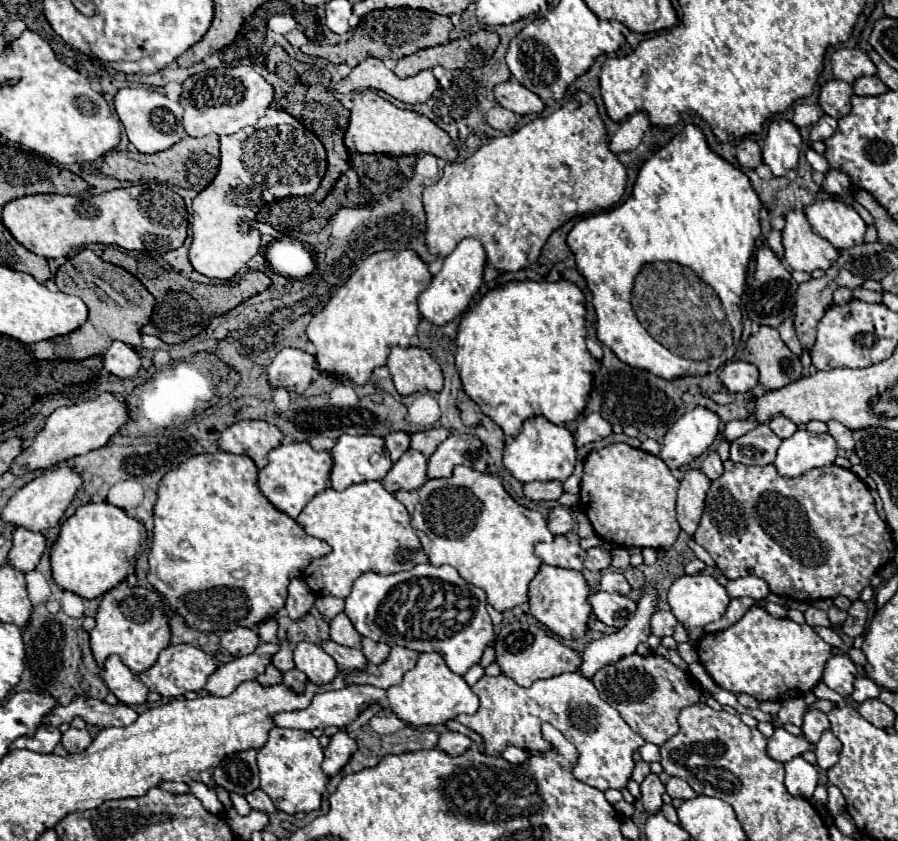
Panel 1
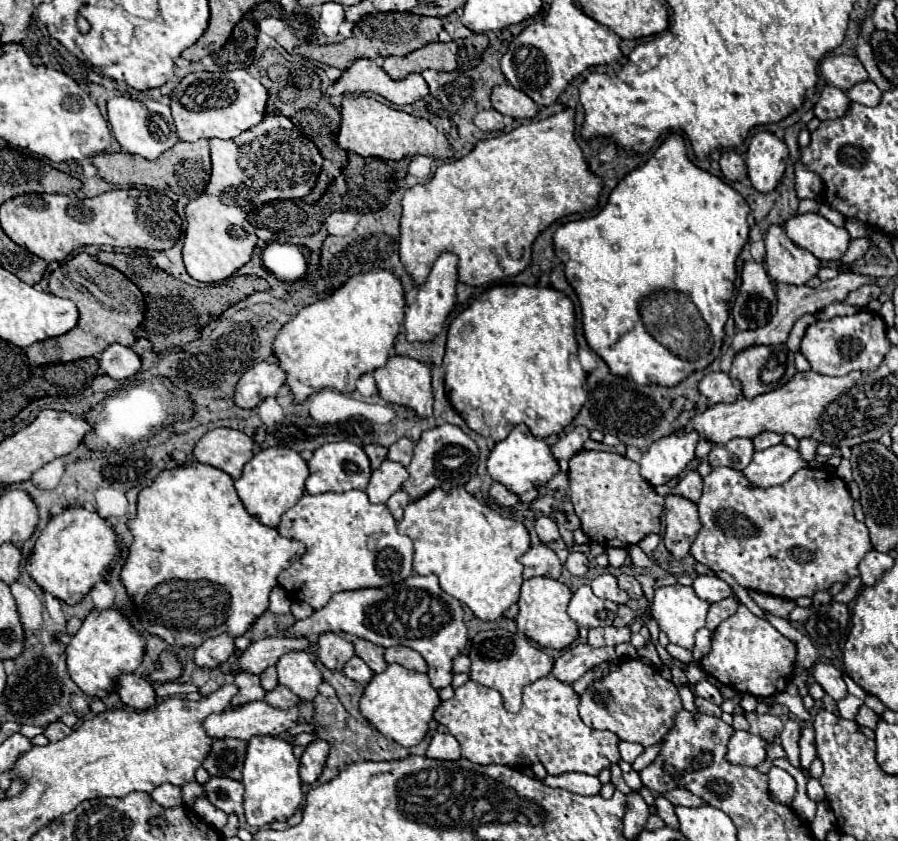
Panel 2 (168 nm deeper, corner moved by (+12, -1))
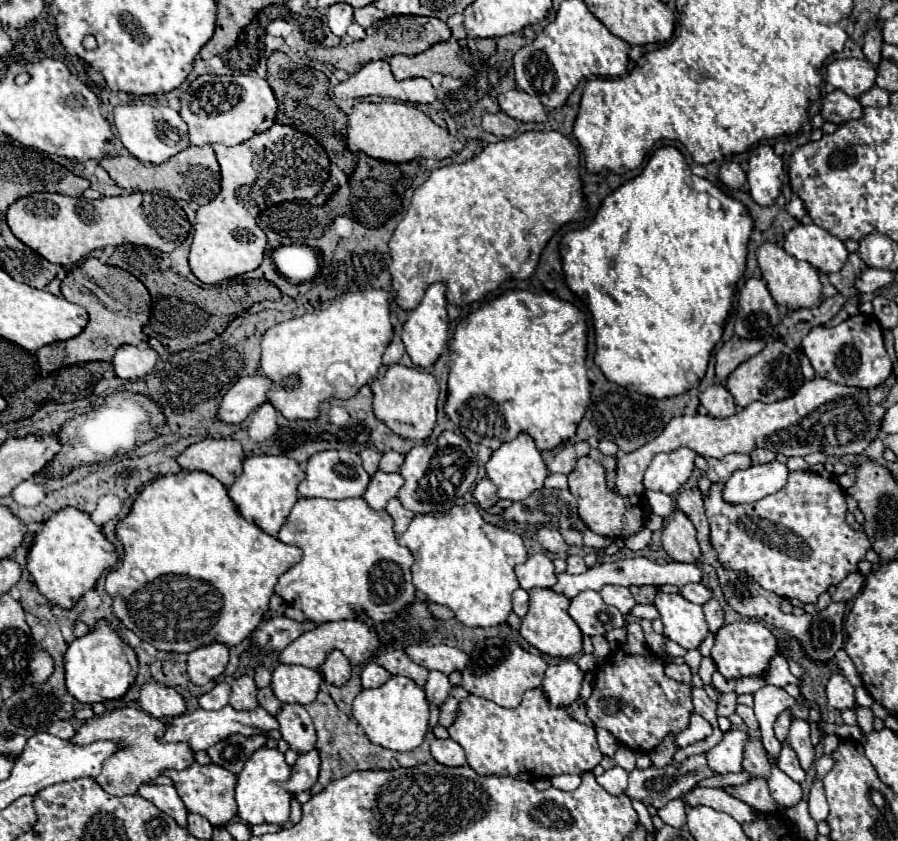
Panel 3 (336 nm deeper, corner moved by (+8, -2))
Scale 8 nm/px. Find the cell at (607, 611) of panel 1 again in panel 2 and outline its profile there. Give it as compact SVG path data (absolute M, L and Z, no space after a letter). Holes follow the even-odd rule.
M579 586L571 596L567 614L577 622L577 626L583 628L611 626L617 616L617 604L597 598L589 586Z

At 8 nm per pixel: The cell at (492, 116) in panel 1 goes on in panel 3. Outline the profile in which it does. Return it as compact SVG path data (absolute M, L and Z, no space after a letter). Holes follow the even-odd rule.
M503 111L495 113L495 115L485 115L481 119L481 127L487 131L487 133L493 133L493 135L501 135L501 137L511 137L515 135L517 131L517 121L509 115L505 115Z

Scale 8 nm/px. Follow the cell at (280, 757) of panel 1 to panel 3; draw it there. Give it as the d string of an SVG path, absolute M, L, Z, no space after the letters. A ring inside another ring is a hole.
M269 747L257 749L245 763L243 771L237 775L235 799L239 805L239 817L243 821L247 821L249 825L261 825L261 823L283 825L283 823L287 823L289 813L291 813L293 795L287 793L287 789L281 783L289 781L289 777L291 777L291 765L285 761L285 755L279 749L269 749Z

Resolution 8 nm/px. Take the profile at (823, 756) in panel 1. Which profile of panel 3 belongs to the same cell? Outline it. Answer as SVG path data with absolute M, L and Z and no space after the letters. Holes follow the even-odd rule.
M795 719L791 723L791 729L789 729L789 735L787 735L785 743L789 743L795 749L801 767L807 771L813 765L813 759L815 759L815 747L811 743L809 723L803 721L803 719Z

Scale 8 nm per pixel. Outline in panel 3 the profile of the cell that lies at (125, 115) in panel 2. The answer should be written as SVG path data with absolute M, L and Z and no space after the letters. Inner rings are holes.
M133 101L133 103L117 105L113 111L113 117L115 117L115 127L119 131L121 143L133 157L137 157L143 163L165 163L169 157L189 147L187 125L175 109L169 109L163 105L153 107L153 105Z

